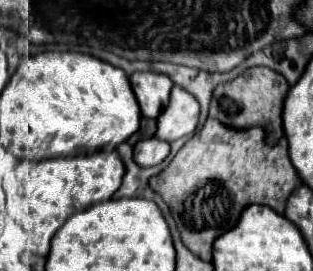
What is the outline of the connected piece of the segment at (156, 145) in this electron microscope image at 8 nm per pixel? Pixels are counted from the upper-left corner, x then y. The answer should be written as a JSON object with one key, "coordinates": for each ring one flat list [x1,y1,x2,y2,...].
{"coordinates":[[148,138,148,140,140,140,134,146,134,160,140,166,156,166,160,164,170,152,170,144,162,142,158,138]]}

